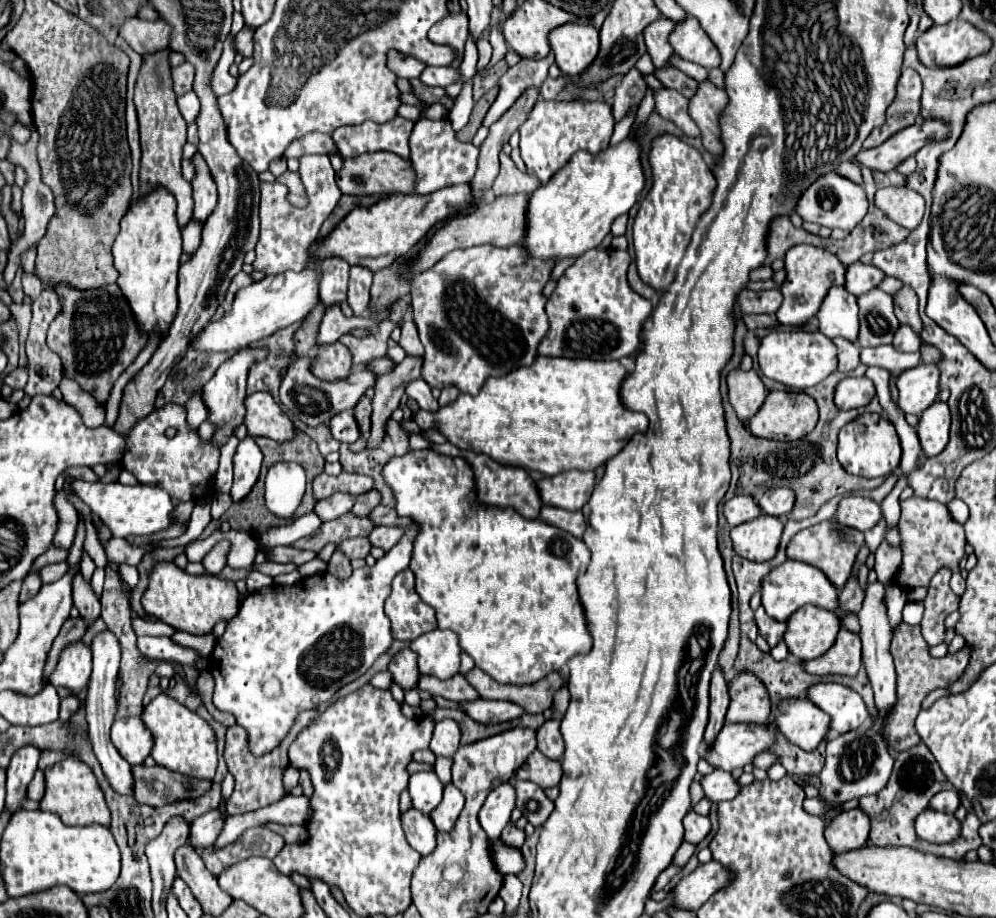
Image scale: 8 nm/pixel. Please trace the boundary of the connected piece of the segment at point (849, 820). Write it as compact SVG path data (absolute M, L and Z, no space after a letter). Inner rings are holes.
M861 808L839 814L825 828L825 840L835 854L857 850L867 842L867 838L869 838L869 816L861 812Z

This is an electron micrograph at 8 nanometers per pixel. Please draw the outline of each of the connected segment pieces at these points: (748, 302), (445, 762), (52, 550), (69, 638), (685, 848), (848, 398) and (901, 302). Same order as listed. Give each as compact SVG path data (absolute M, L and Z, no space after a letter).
M745 288L737 296L741 312L745 312L745 314L775 314L781 306L781 300L783 300L783 296L779 290L753 292L753 290Z
M437 758L435 762L435 774L439 776L439 780L443 784L449 784L451 782L451 766L453 766L453 758Z
M51 543L48 550L35 560L33 570L41 570L43 566L47 566L47 564L52 564L54 562L59 563L61 560L65 560L67 556L67 550L61 547L56 547L53 543Z
M69 618L63 628L61 628L61 634L55 638L53 646L51 646L51 652L49 652L49 658L47 658L47 664L45 664L45 678L49 678L49 674L55 670L57 662L59 662L59 656L61 656L61 650L73 642L77 642L79 638L83 638L85 634L85 622L81 618Z
M683 842L683 846L677 850L677 854L675 854L675 858L673 858L673 864L685 866L685 864L689 862L689 858L693 856L693 852L695 852L695 846L689 844L689 842Z
M845 378L835 388L835 404L841 410L851 408L865 408L875 396L873 382L869 378Z
M903 286L893 296L893 304L895 304L895 314L897 314L899 322L909 324L919 334L921 332L921 318L919 318L919 300L917 300L915 290L911 286Z

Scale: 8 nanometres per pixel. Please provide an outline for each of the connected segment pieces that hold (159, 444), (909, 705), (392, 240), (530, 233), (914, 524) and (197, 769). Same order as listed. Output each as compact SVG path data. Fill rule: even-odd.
M165 404L159 410L153 410L147 418L137 422L127 434L127 450L123 454L121 466L129 470L139 484L155 484L161 490L167 490L171 498L179 502L187 502L193 498L195 484L207 484L219 464L219 450L211 442L201 442L197 430L191 430L185 422L185 410L177 404ZM173 426L177 428L175 438L167 438L165 430Z
M901 624L897 632L893 634L891 642L891 656L895 660L895 670L897 670L897 704L889 712L889 720L885 720L885 740L889 744L889 750L893 754L899 754L903 750L909 750L921 742L917 730L915 730L915 718L921 710L921 702L925 696L937 688L949 688L957 678L963 674L967 662L969 662L969 652L971 648L965 646L955 654L947 654L945 658L931 658L929 656L929 646L921 636L919 626L907 626Z
M469 184L449 186L443 190L437 190L429 196L419 194L391 194L379 200L377 204L365 208L359 206L357 210L351 210L339 226L335 226L333 234L317 246L317 240L309 248L309 258L317 258L321 262L323 258L343 258L349 262L349 266L365 266L371 272L383 270L391 266L397 258L405 256L439 220L449 218L455 212L467 210L471 202L471 188Z
M627 136L597 156L585 150L573 154L573 158L547 184L539 186L529 200L527 236L523 242L529 252L547 260L581 256L597 248L611 232L613 220L627 214L645 188L639 154L641 146L637 136Z
M911 496L901 502L901 520L899 520L899 534L901 534L901 550L903 562L893 576L893 582L903 590L915 590L929 586L933 574L941 568L959 570L959 562L965 556L965 532L959 522L955 522L945 504Z
M159 694L143 708L141 720L143 720L145 728L149 728L153 734L151 756L155 760L155 764L165 766L179 774L193 776L193 778L211 780L215 776L215 770L217 770L215 734L213 734L211 726L201 716L187 710L177 700L165 696L165 694Z

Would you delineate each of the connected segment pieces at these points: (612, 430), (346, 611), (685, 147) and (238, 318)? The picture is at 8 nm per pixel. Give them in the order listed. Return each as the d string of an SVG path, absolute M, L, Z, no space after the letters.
M537 356L529 368L519 368L503 378L489 378L477 396L459 394L459 398L439 408L437 414L419 410L413 420L421 430L429 430L439 424L439 430L457 448L481 452L497 460L499 464L513 464L529 470L537 470L545 476L555 476L563 470L595 470L609 458L623 450L633 434L647 430L649 420L645 414L631 412L623 406L619 390L627 376L621 362L597 362L597 360L569 360L569 358L543 358Z
M413 522L403 538L387 550L375 566L353 570L347 580L337 580L333 574L323 572L301 578L293 586L273 584L261 588L243 600L237 618L227 624L225 634L217 640L217 646L209 656L209 670L215 678L213 704L223 712L233 714L237 724L245 728L249 752L253 756L263 756L277 748L303 710L313 710L319 704L329 702L339 688L363 676L373 662L391 648L391 622L383 612L383 604L391 592L395 574L409 566L415 534L417 524Z
M671 134L653 140L649 160L653 168L653 188L641 202L633 222L635 264L639 278L647 286L657 292L665 292L675 280L677 266L689 246L693 228L697 228L699 218L711 206L715 176L699 150Z
M321 268L315 270L301 270L301 272L285 272L277 276L265 276L261 282L255 282L237 292L235 302L229 312L217 322L209 322L195 338L193 346L203 352L221 352L221 350L235 350L247 348L251 342L271 336L273 332L303 320L309 310L319 302L319 280Z

